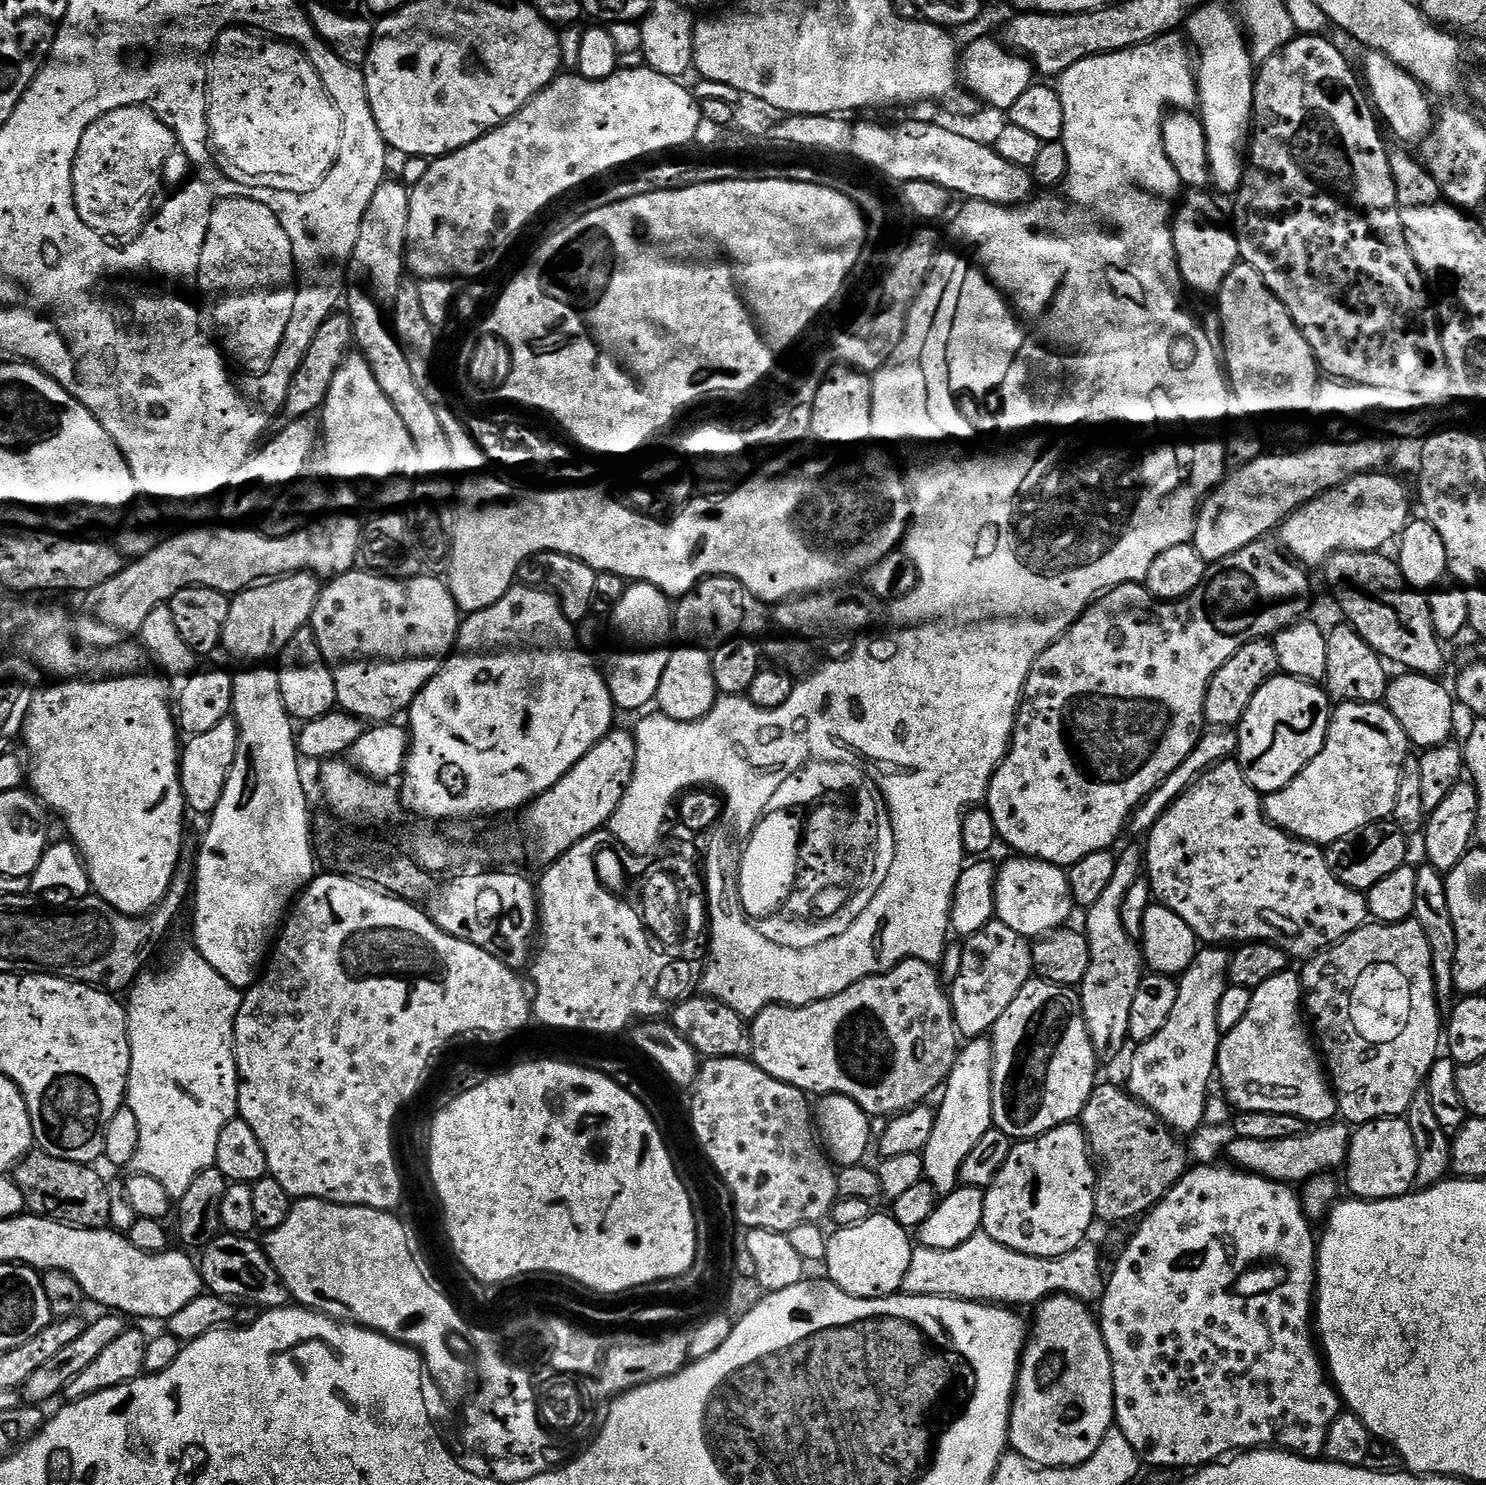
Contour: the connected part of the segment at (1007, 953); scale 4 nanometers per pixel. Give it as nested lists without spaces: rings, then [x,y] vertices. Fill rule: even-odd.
[[[992,919],[978,934],[967,937],[962,944],[962,967],[958,970],[958,978],[950,981],[950,999],[952,1016],[956,1020],[956,1031],[965,1041],[987,1037],[996,1027],[998,1018],[1006,1014],[1010,1002],[1018,998],[1018,990],[1033,979],[1032,944],[1023,936],[1019,936],[1010,926],[998,919]]]

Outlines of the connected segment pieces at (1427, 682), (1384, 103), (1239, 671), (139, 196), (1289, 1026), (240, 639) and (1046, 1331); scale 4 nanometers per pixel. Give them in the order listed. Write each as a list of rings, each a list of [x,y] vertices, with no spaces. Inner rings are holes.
[[[1400,674],[1397,678],[1389,679],[1386,706],[1394,718],[1398,718],[1398,726],[1406,730],[1408,743],[1413,749],[1435,750],[1451,741],[1452,727],[1456,724],[1458,704],[1453,693],[1448,692],[1439,683],[1439,679],[1431,676],[1415,674]]]
[[[1369,51],[1364,60],[1364,72],[1362,80],[1366,85],[1370,103],[1378,113],[1379,119],[1397,136],[1399,143],[1404,146],[1423,145],[1434,132],[1434,112],[1432,116],[1432,104],[1429,93],[1424,85],[1419,84],[1398,62],[1386,58],[1386,54]]]
[[[1255,640],[1254,643],[1238,650],[1238,654],[1234,654],[1234,658],[1230,658],[1230,662],[1226,662],[1226,666],[1222,666],[1222,670],[1218,670],[1210,682],[1204,703],[1205,721],[1216,730],[1235,729],[1246,714],[1254,694],[1258,694],[1258,690],[1267,680],[1272,680],[1278,675],[1281,675],[1281,670],[1275,643]]]
[[[144,105],[109,109],[107,114],[86,128],[75,154],[72,193],[82,222],[105,238],[119,240],[137,235],[149,217],[150,196],[160,187],[163,166],[177,148],[173,131]]]
[[[1289,970],[1278,974],[1274,978],[1270,978],[1270,982],[1262,982],[1262,986],[1255,988],[1254,999],[1250,1010],[1246,1014],[1246,1018],[1242,1018],[1242,1022],[1238,1022],[1238,1026],[1234,1026],[1234,1030],[1223,1033],[1220,1041],[1220,1049],[1216,1055],[1218,1084],[1224,1087],[1222,1092],[1229,1105],[1240,1112],[1273,1112],[1274,1114],[1286,1114],[1287,1116],[1294,1116],[1298,1120],[1305,1121],[1309,1125],[1320,1126],[1325,1122],[1331,1121],[1333,1117],[1337,1115],[1336,1093],[1332,1091],[1332,1085],[1329,1077],[1326,1075],[1325,1065],[1322,1063],[1321,1053],[1318,1051],[1317,1045],[1310,1035],[1310,1028],[1306,1023],[1305,1013],[1302,1011],[1302,980],[1297,973],[1295,976],[1294,972],[1295,971]]]
[[[305,570],[294,572],[291,576],[273,578],[235,593],[231,597],[230,618],[226,620],[223,651],[228,651],[236,660],[275,661],[290,638],[294,638],[300,628],[309,627],[321,587],[321,581]]]
[[[1047,1296],[1041,1304],[1035,1305],[1036,1321],[1030,1324],[1030,1335],[1027,1337],[1024,1354],[1020,1357],[1020,1371],[1016,1373],[1016,1394],[1012,1401],[1012,1417],[1008,1423],[1008,1442],[1011,1451],[1017,1452],[1034,1466],[1042,1468],[1076,1468],[1082,1462],[1089,1460],[1102,1446],[1106,1434],[1114,1427],[1116,1419],[1116,1399],[1114,1398],[1114,1374],[1112,1373],[1112,1359],[1108,1353],[1108,1343],[1104,1341],[1104,1334],[1100,1329],[1100,1321],[1094,1315],[1085,1301],[1077,1296]]]

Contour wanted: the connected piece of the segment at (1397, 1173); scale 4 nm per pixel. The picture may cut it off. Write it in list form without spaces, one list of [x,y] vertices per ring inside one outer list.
[[[1407,1119],[1375,1120],[1369,1124],[1361,1124],[1351,1133],[1348,1145],[1346,1173],[1348,1172],[1348,1188],[1353,1197],[1361,1200],[1397,1200],[1400,1196],[1409,1195],[1417,1187],[1418,1150],[1414,1146],[1414,1134],[1410,1134]]]

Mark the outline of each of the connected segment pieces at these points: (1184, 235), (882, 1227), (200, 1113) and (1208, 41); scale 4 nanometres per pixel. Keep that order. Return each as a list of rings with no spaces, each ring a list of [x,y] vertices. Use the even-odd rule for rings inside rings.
[[[1192,190],[1179,201],[1172,221],[1172,241],[1180,278],[1189,289],[1202,295],[1219,293],[1226,278],[1234,271],[1240,260],[1240,247],[1235,231],[1224,225],[1224,212],[1216,205],[1217,197],[1208,190]]]
[[[873,1214],[858,1226],[836,1228],[827,1237],[828,1245],[822,1261],[828,1267],[827,1279],[837,1284],[846,1294],[863,1300],[877,1300],[883,1296],[897,1295],[903,1289],[906,1270],[914,1240],[909,1229],[902,1227],[890,1214]]]
[[[192,946],[173,962],[172,968],[151,972],[138,977],[130,989],[132,997],[126,1000],[130,1038],[126,1107],[134,1110],[134,1118],[138,1118],[138,1154],[134,1154],[130,1168],[135,1174],[158,1178],[173,1201],[179,1202],[182,1194],[190,1190],[194,1178],[215,1165],[218,1138],[224,1127],[238,1116],[240,1075],[236,1065],[234,1022],[242,992],[230,986]]]
[[[1205,3],[1203,8],[1196,9],[1189,16],[1186,36],[1198,57],[1194,68],[1198,115],[1206,130],[1212,184],[1217,193],[1235,194],[1240,190],[1246,167],[1246,153],[1250,148],[1257,69],[1254,67],[1252,49],[1245,29],[1237,13],[1229,5],[1228,8],[1224,4]]]

